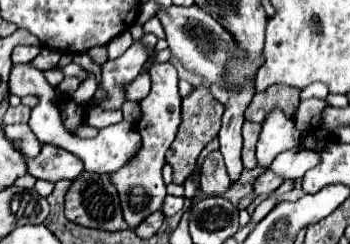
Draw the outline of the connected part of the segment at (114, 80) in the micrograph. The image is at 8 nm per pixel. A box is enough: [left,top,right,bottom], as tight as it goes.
[91,42,147,110]

